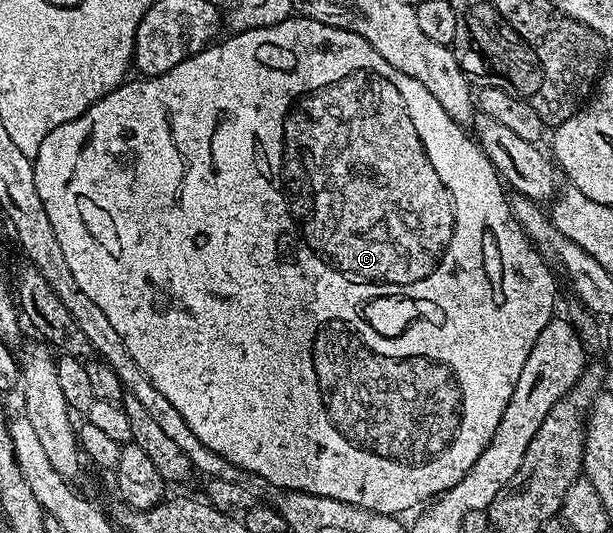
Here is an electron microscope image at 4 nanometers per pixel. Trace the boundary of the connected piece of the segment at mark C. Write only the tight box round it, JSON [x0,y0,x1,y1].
[33,16,556,515]

